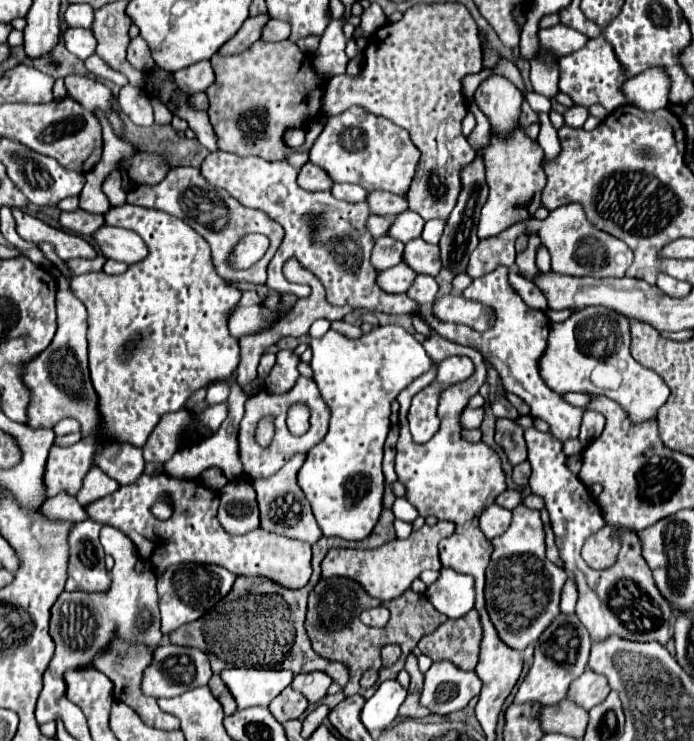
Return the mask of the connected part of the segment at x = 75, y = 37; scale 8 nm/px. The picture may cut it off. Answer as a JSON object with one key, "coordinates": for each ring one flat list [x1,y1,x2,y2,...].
{"coordinates":[[67,28,63,32,63,42,65,48,81,60,95,52,95,36,89,28]]}

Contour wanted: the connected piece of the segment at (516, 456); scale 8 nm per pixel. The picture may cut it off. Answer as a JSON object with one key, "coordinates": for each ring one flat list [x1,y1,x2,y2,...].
{"coordinates":[[497,418,495,442,503,448,511,466,517,466,527,458,523,428,519,428,511,418]]}

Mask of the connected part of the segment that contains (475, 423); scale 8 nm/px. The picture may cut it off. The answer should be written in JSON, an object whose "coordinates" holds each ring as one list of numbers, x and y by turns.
{"coordinates":[[467,408,467,410,463,410,463,414,461,414,461,426,463,428,479,428,481,426,481,420,483,420,483,408,477,408,477,410,471,410,471,408]]}

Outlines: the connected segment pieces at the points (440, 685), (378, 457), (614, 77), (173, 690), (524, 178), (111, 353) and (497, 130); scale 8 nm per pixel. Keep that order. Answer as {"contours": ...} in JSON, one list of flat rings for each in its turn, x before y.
{"contours":[[[441,660,441,662,433,662,431,668,425,672,425,684,423,684,423,692,421,692,421,706,429,708,431,714,451,714,457,710,463,710,471,698,475,698,481,692,481,680,475,672,465,672,459,670,453,662]],[[393,324,377,326,357,340,349,340,335,330,329,330,325,336,311,340,309,346,313,350,311,360,311,368,315,372,313,380,319,386,323,402,327,402,331,410,331,418,327,436,309,450,305,464,297,474,297,482,311,504,313,516,323,536,327,538,337,536,343,540,363,540,371,534,379,518,379,512,383,510,381,498,385,490,385,480,381,472,381,460,383,460,383,442,389,432,389,414,391,414,389,406,411,380,415,380,417,376,421,376,431,368,431,358,423,350,421,342,417,342,401,326]],[[605,38,589,40,583,48,559,60,559,90,569,94,571,100,579,106,589,108,591,104,603,104,611,113,625,104,621,94,621,82,625,80,625,76,619,68,621,66,613,54,613,48,611,44,607,44]],[[165,644,155,648,151,664,147,666,147,670,143,672,143,682,141,682,141,690,147,696,153,698,173,698,179,696,191,688,197,686,205,686,211,678,211,666,209,666,209,658,207,654,203,654,197,648,185,648,185,646,175,646,175,644]],[[521,128,515,130,515,134,511,134,511,138,507,140,491,136,491,144,483,150,483,158,487,168,489,198,481,208,477,226,479,238,495,236,519,220,531,218,541,206,541,190,545,186,545,172,541,166,543,150,535,140,529,140]],[[133,204,111,208,103,218,109,226,137,232,147,244,149,254,143,262,131,264,123,274,107,276,105,272,89,272,73,276,69,288,85,304,89,314,89,370,99,394,99,410,103,412,101,434,143,446,163,414,179,410,197,388,235,372,239,364,239,344,229,336,225,312,239,302,241,290,215,274,207,242,183,220]],[[501,76,487,78,475,92,475,104,489,118,493,134,511,134,519,128,521,90]]]}

